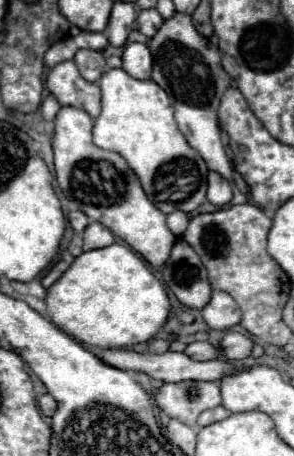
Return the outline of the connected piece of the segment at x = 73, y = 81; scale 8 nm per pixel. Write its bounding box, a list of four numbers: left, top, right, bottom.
[45,60,101,118]

